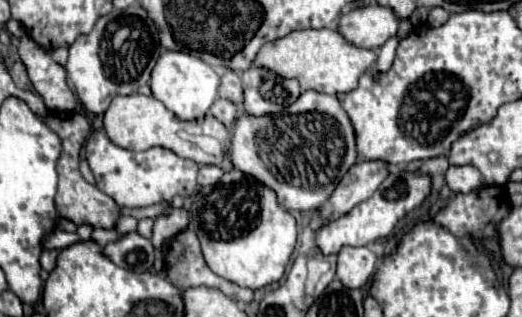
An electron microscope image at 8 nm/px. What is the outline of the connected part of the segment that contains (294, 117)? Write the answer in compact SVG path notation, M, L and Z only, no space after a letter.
M318 91L302 93L294 105L286 107L282 113L276 113L276 115L238 117L234 123L234 133L232 133L232 155L230 157L236 169L250 173L254 179L274 189L278 195L278 203L288 211L320 209L328 201L328 197L332 195L340 179L358 161L356 135L354 135L350 117L342 109L336 95L326 95Z

